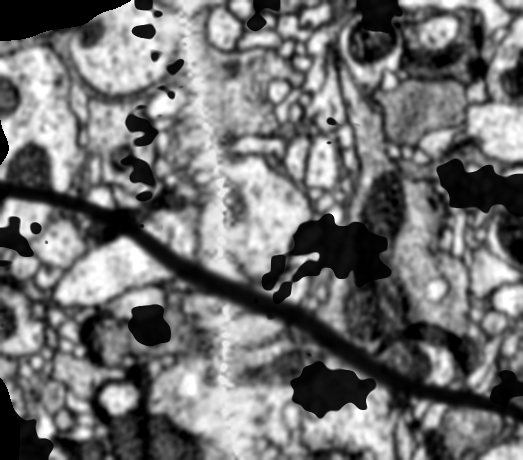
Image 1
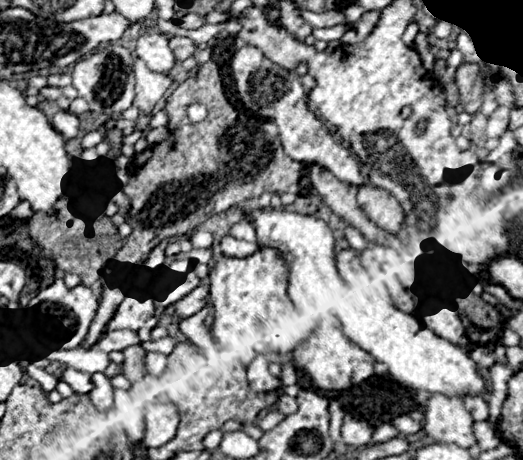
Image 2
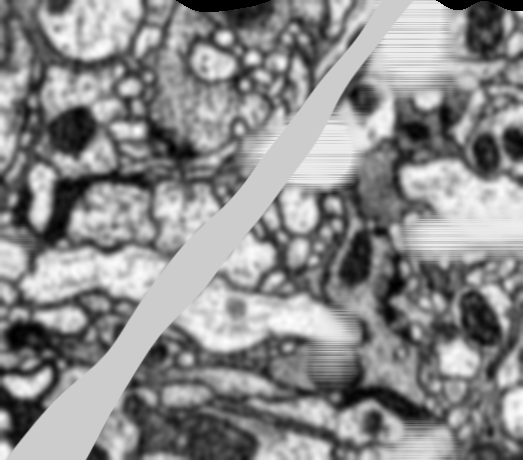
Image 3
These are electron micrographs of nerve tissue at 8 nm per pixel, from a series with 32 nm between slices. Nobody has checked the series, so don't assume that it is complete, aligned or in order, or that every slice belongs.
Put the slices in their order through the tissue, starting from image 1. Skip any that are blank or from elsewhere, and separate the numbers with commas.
1, 2, 3

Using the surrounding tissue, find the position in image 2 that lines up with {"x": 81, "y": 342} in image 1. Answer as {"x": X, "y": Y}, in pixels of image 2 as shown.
{"x": 502, "y": 343}

